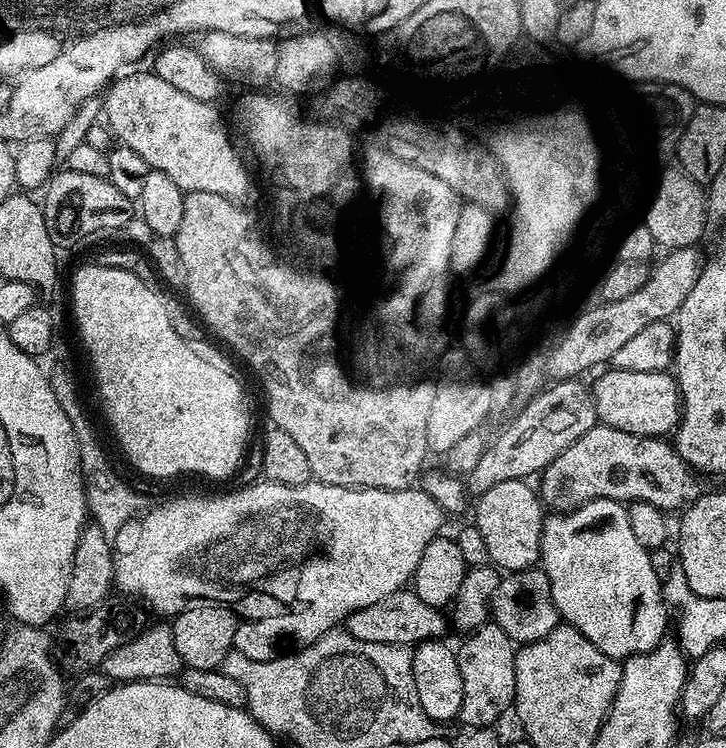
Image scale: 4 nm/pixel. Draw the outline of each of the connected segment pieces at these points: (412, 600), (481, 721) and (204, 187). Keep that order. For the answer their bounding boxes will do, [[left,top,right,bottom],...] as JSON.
[[346,590,449,646],[456,622,517,729],[102,71,248,202]]

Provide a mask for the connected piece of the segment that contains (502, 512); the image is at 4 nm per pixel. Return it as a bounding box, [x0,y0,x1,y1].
[474,480,546,573]

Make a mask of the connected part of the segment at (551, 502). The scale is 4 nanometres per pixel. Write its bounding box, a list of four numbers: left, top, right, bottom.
[538,423,702,510]

